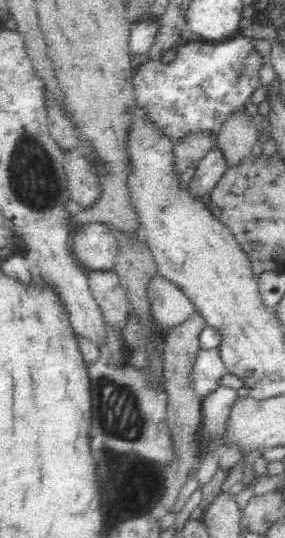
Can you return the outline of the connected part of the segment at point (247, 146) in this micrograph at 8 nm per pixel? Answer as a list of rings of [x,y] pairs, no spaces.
[[[242,110],[230,115],[217,134],[216,148],[222,151],[227,168],[238,168],[252,152],[257,127],[254,119]]]

